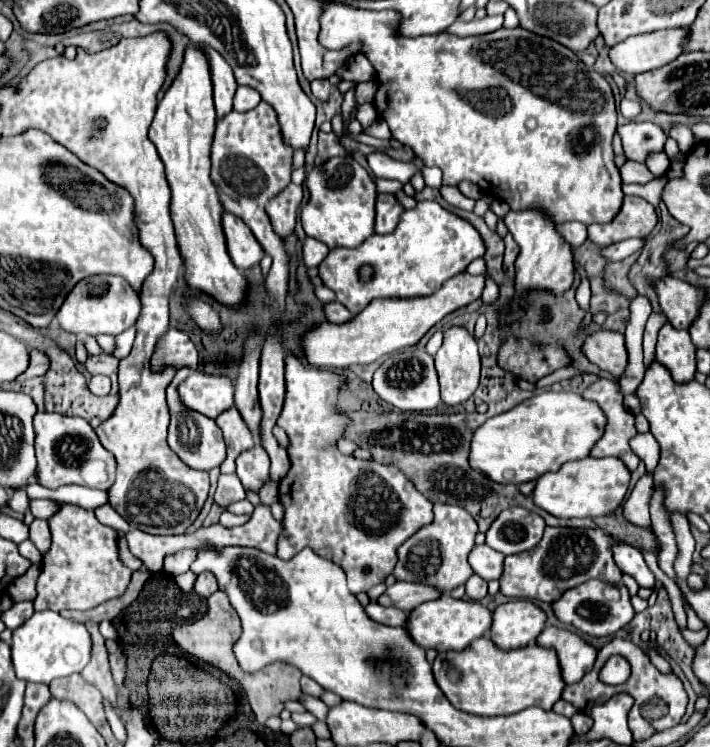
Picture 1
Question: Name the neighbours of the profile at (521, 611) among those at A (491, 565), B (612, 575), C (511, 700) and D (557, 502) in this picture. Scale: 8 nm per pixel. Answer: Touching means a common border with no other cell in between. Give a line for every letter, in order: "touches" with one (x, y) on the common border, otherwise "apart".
A: apart
B: touches (524, 598)
C: touches (508, 649)
D: apart

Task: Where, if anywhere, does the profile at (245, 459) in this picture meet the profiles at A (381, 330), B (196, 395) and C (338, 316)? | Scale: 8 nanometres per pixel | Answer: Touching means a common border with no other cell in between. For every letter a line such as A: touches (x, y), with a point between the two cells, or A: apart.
A: apart
B: apart
C: apart

